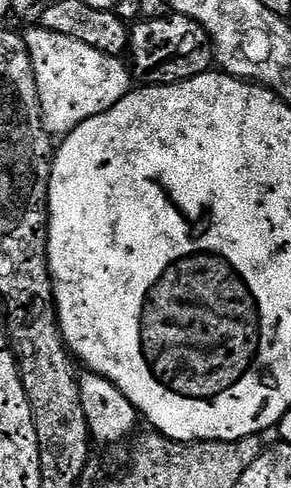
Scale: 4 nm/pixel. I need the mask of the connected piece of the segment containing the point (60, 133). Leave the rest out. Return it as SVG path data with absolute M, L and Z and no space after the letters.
M39 26L25 31L23 37L36 79L40 122L53 137L63 137L86 122L86 118L110 110L110 106L117 104L134 87L133 73L121 57L111 56L94 46L86 46L86 42L78 42L78 38Z

